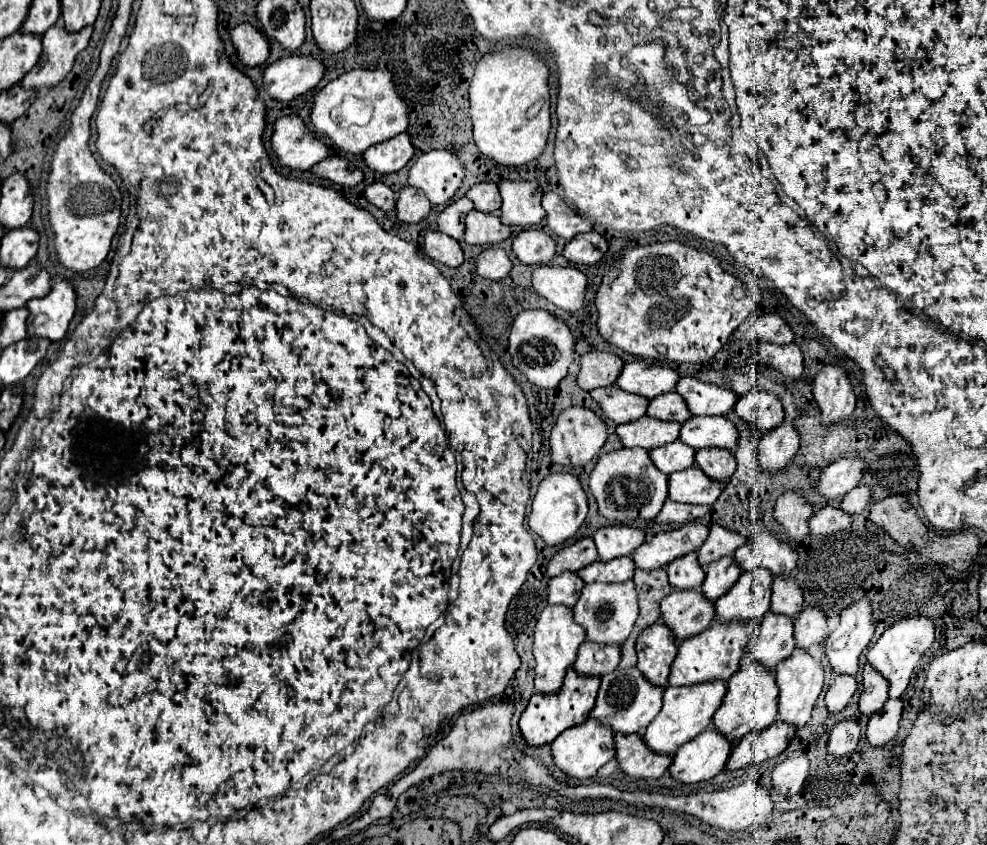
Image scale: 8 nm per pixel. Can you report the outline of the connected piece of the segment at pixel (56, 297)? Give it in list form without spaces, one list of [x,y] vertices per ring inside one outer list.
[[[63,280],[57,282],[51,292],[43,298],[33,298],[27,302],[27,308],[31,310],[31,326],[29,334],[33,336],[45,336],[51,342],[61,340],[67,334],[69,322],[75,314],[77,294],[71,282]]]

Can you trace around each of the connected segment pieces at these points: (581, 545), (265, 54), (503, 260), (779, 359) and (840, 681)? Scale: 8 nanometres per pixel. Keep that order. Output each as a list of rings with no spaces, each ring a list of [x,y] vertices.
[[[581,538],[573,544],[567,544],[565,548],[561,548],[547,564],[547,576],[559,576],[565,570],[577,572],[581,568],[585,568],[587,564],[593,564],[597,560],[597,548],[593,538]]]
[[[247,22],[239,24],[231,32],[231,38],[233,38],[233,44],[245,66],[261,66],[269,58],[269,52],[271,52],[269,38],[255,26],[251,26]]]
[[[485,248],[477,258],[477,272],[489,280],[501,280],[511,272],[513,264],[503,248]]]
[[[761,342],[759,346],[767,348],[767,354],[773,358],[775,370],[779,370],[785,376],[791,378],[799,378],[803,372],[803,354],[801,348],[797,344],[789,344],[789,346],[777,346],[777,344],[765,344]]]
[[[837,674],[835,680],[833,680],[833,684],[831,684],[829,690],[827,690],[827,696],[825,696],[825,702],[827,702],[829,712],[839,712],[839,710],[843,710],[843,708],[849,704],[851,696],[855,694],[855,690],[857,690],[857,680],[855,680],[855,676]]]

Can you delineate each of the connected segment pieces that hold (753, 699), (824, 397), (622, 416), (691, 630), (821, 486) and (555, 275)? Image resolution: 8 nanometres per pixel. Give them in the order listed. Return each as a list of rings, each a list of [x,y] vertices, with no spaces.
[[[743,658],[739,670],[727,682],[727,694],[725,694],[721,708],[713,716],[715,728],[719,732],[723,732],[733,742],[737,742],[739,738],[743,738],[749,732],[763,730],[777,720],[775,718],[777,716],[777,704],[779,704],[777,698],[779,698],[779,688],[775,684],[775,674],[771,670],[767,670],[763,664],[759,664],[757,660]]]
[[[823,366],[813,382],[813,394],[821,408],[823,426],[829,426],[855,410],[855,392],[847,372],[839,366]]]
[[[603,386],[591,392],[591,396],[599,402],[601,410],[607,418],[611,418],[615,424],[633,422],[641,416],[645,416],[649,400],[643,396],[635,396],[631,392],[621,390],[619,386]]]
[[[697,590],[671,592],[661,602],[661,618],[677,640],[703,632],[715,618],[715,604]]]
[[[845,456],[823,468],[819,482],[817,482],[817,492],[825,498],[841,498],[849,490],[853,490],[865,472],[865,462],[859,456]]]
[[[539,266],[533,270],[533,288],[551,304],[575,312],[583,306],[587,276],[573,266]]]

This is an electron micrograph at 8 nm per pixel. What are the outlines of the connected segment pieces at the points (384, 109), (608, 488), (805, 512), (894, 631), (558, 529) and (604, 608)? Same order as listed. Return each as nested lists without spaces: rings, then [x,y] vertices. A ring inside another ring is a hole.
[[[351,70],[331,80],[315,96],[311,120],[319,136],[331,138],[335,146],[351,154],[361,154],[369,146],[385,142],[409,126],[409,110],[397,94],[393,74],[387,70]]]
[[[619,448],[601,454],[591,476],[589,488],[597,500],[599,512],[613,524],[631,520],[653,520],[667,498],[669,476],[655,468],[649,452],[643,448]]]
[[[787,490],[783,496],[779,496],[775,504],[775,520],[787,530],[789,538],[803,538],[809,534],[809,518],[813,516],[815,508],[811,502],[803,498],[801,492]]]
[[[909,616],[909,618],[903,618],[903,620],[895,622],[893,626],[889,626],[881,634],[881,638],[869,648],[867,660],[871,662],[873,668],[877,668],[889,680],[889,696],[899,698],[905,692],[917,662],[921,660],[925,650],[933,644],[933,640],[935,640],[933,620],[927,618],[927,616]]]
[[[555,472],[555,474],[549,474],[539,484],[539,490],[531,502],[531,514],[527,522],[529,522],[529,528],[545,540],[547,546],[557,546],[575,536],[585,516],[587,516],[587,494],[579,478],[573,476],[571,472]]]
[[[633,580],[627,582],[595,582],[585,584],[577,604],[573,606],[575,622],[587,630],[587,640],[601,644],[623,644],[639,616],[637,590]]]

